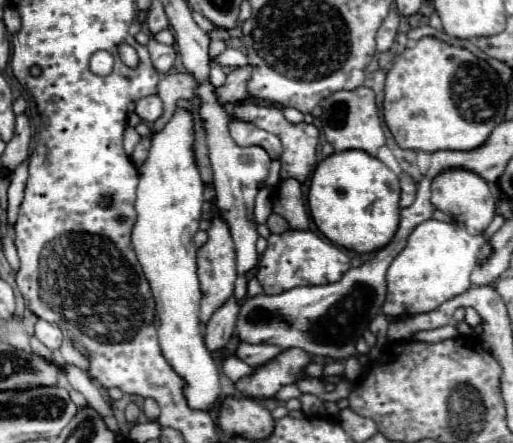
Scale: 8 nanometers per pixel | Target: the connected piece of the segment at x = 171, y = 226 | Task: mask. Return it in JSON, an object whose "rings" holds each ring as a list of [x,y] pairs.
{"rings":[[[177,108],[173,118],[163,126],[163,130],[153,132],[151,136],[151,148],[147,160],[139,166],[139,186],[137,186],[137,202],[135,212],[137,220],[131,232],[133,248],[137,252],[139,264],[149,280],[153,298],[155,298],[158,321],[158,340],[163,350],[163,356],[169,360],[169,364],[187,380],[187,402],[195,410],[209,410],[215,400],[219,398],[219,374],[217,366],[213,362],[211,352],[207,350],[201,334],[199,324],[199,300],[201,300],[201,284],[197,276],[197,246],[193,244],[193,236],[199,230],[203,206],[203,190],[205,184],[199,176],[199,168],[195,164],[195,128],[193,128],[193,114],[187,108]]]}

